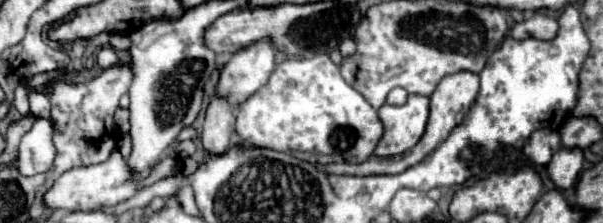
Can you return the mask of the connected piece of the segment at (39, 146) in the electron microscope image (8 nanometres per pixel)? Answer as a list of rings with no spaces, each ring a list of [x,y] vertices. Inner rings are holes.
[[[35,119],[33,129],[21,139],[17,169],[21,175],[45,173],[51,169],[53,159],[53,127],[47,119]]]

